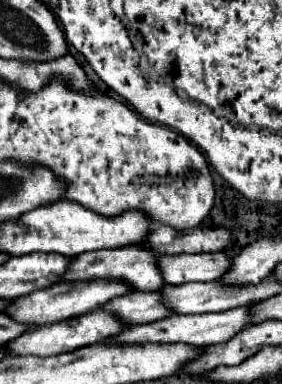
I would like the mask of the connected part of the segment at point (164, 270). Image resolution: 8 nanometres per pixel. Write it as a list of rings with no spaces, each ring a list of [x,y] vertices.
[[[197,253],[197,255],[163,255],[159,257],[159,271],[167,285],[181,285],[187,281],[215,281],[231,261],[225,253]]]

